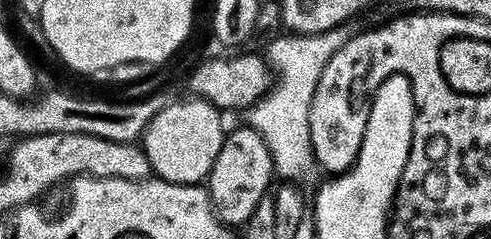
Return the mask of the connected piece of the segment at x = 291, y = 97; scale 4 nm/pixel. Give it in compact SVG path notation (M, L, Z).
M340 26L317 34L279 34L266 41L265 56L277 79L256 104L246 109L246 123L265 138L276 173L288 181L298 181L298 176L305 175L315 164L309 134L309 106L313 102L313 90L317 90L317 81L321 79L321 70L325 70L325 62L329 62L353 34L348 28Z

